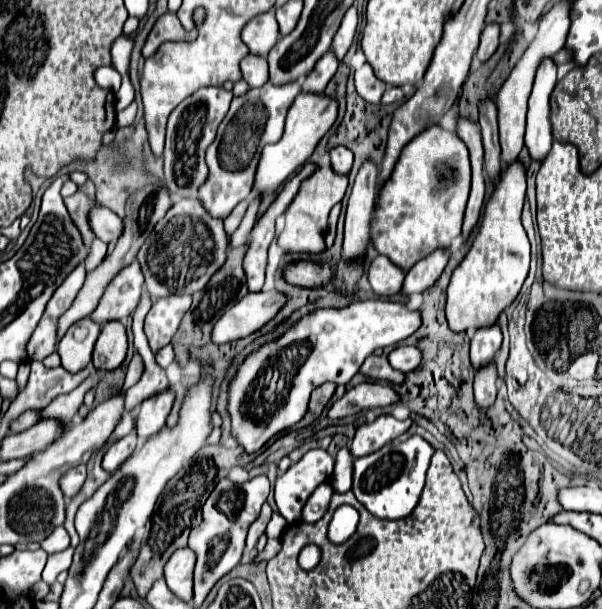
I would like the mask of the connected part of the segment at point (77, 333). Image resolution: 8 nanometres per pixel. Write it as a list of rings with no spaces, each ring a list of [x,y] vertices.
[[[87,317],[81,321],[75,321],[67,329],[63,339],[59,341],[57,353],[61,357],[61,365],[69,373],[77,373],[91,363],[93,345],[95,345],[99,333],[101,333],[101,325],[97,325],[95,321],[91,321]]]

